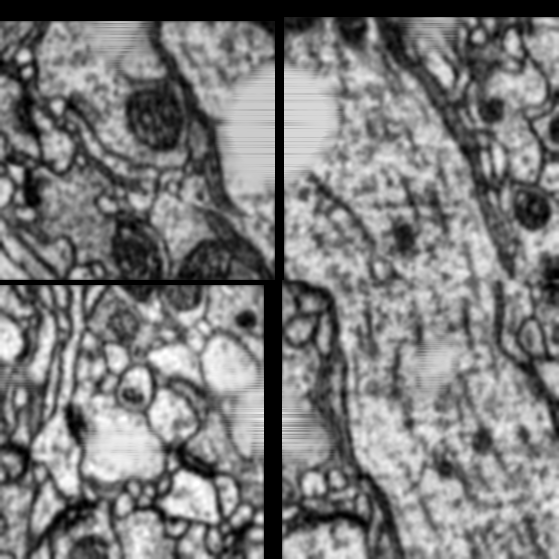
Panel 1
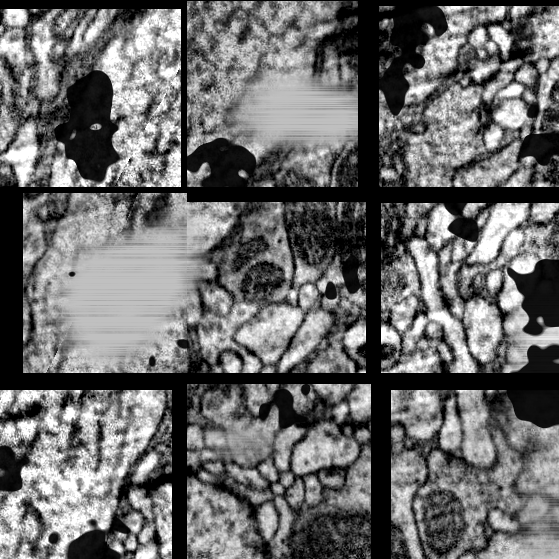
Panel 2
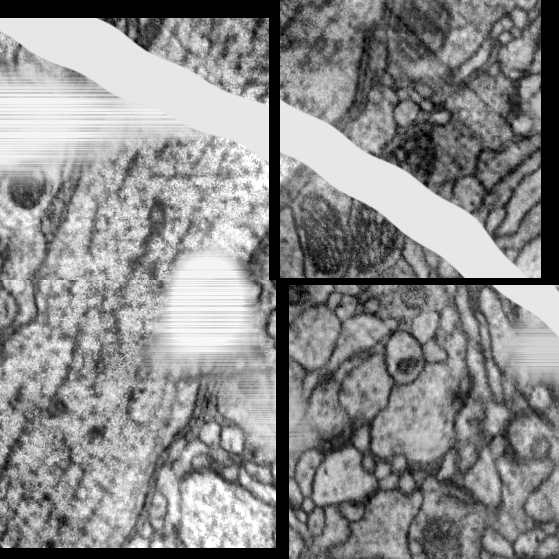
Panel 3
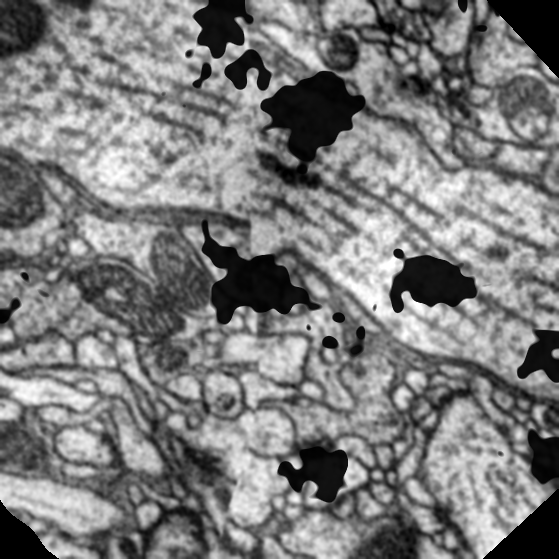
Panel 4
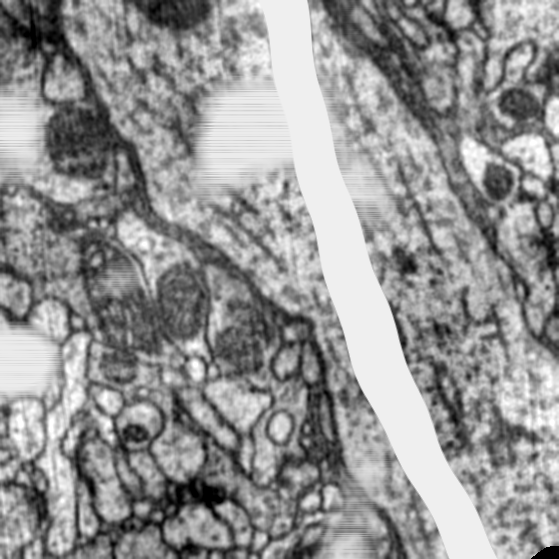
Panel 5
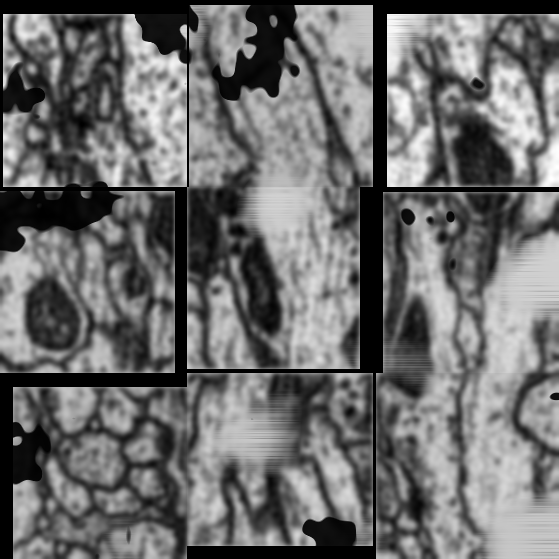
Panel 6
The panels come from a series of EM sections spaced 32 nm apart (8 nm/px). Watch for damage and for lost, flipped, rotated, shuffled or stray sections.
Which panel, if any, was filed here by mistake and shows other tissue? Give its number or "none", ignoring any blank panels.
6

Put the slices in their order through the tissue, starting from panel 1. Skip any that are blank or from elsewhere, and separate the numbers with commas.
1, 3, 4, 2, 5

